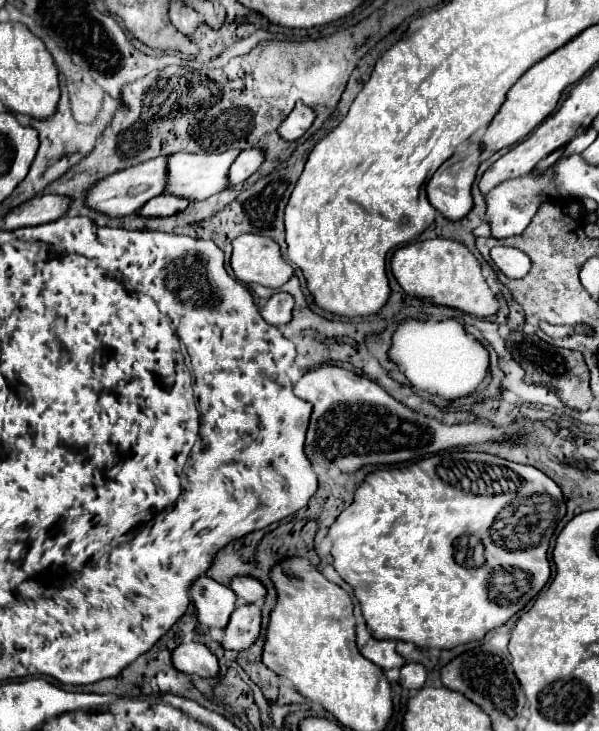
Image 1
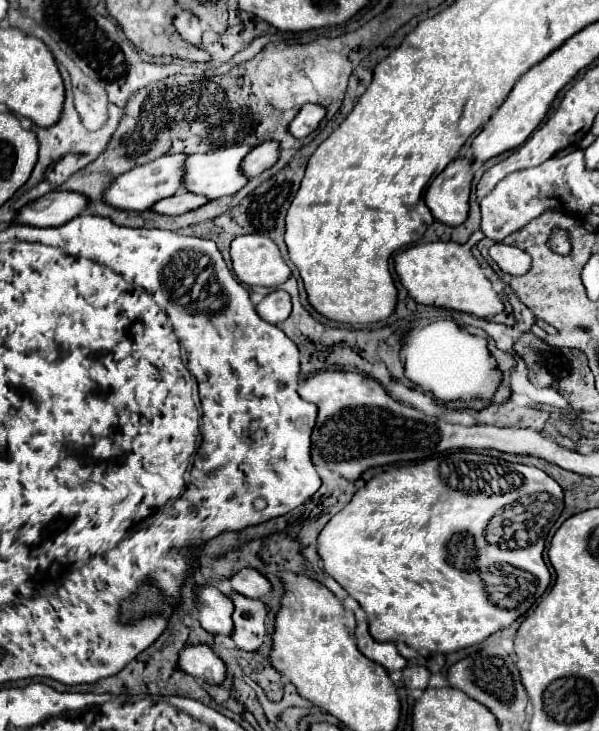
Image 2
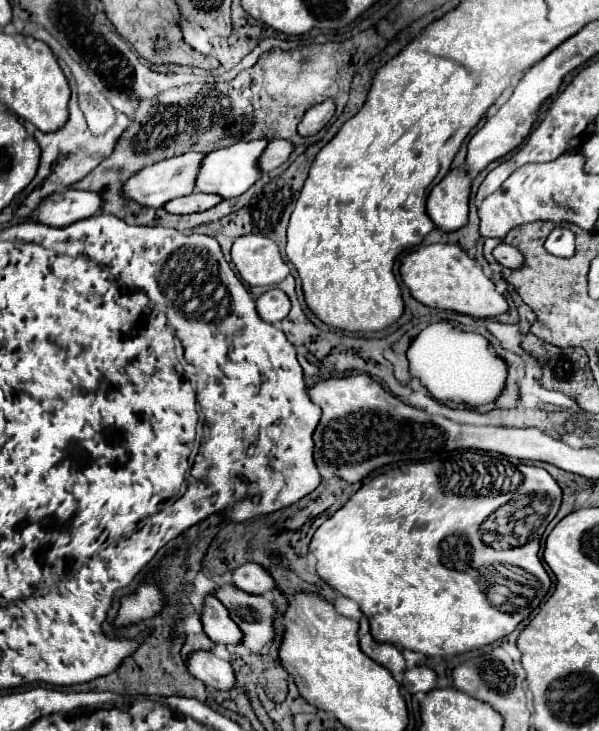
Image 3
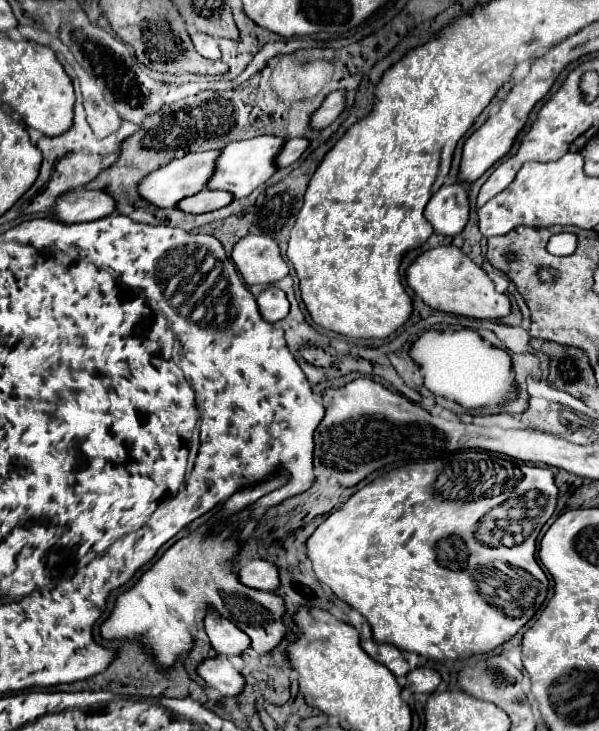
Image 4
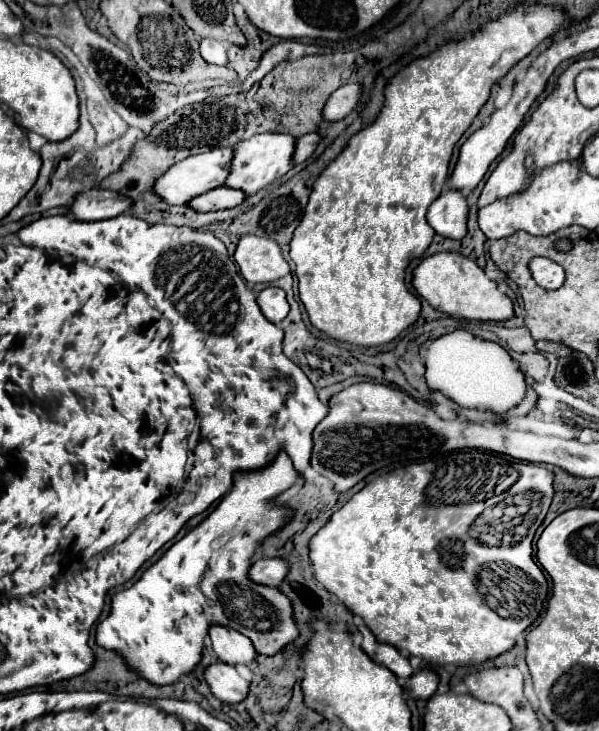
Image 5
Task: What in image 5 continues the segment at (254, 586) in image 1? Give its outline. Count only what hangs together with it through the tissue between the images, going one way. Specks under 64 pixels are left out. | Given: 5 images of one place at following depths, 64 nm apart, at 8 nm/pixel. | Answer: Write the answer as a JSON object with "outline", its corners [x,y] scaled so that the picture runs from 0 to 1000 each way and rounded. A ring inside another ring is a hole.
{"outline":[[[431,763],[417,780],[414,780],[414,791],[421,791],[421,796],[434,796],[441,802],[457,802],[464,804],[471,799],[471,793],[481,785],[481,769],[464,766],[464,763]]]}

